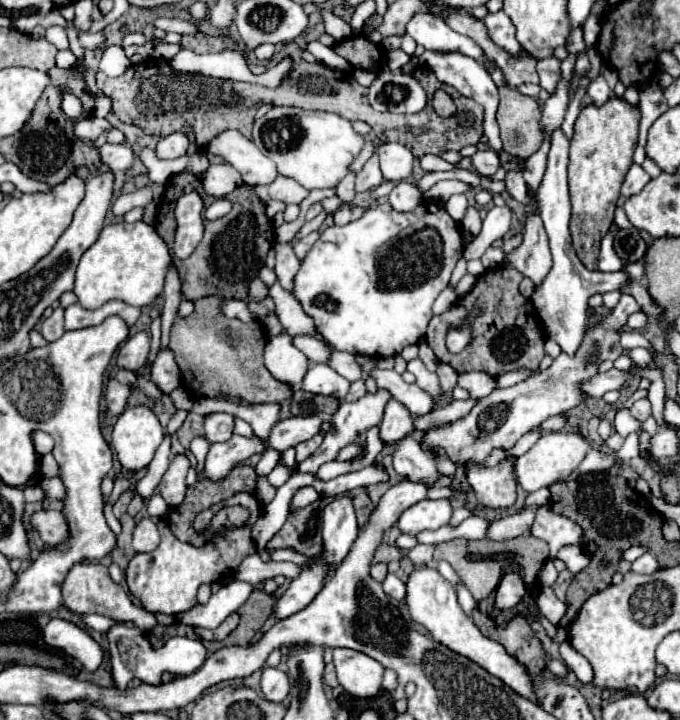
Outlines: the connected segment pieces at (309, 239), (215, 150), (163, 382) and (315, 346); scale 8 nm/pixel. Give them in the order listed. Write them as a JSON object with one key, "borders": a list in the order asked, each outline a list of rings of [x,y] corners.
{"borders":[[[[314,231],[314,233],[306,235],[304,239],[300,239],[298,243],[294,243],[294,253],[296,253],[296,257],[298,257],[300,261],[306,257],[306,253],[308,253],[308,251],[312,249],[312,245],[318,241],[318,237],[320,237],[320,233]]],[[[226,129],[218,133],[206,147],[210,155],[222,157],[228,161],[248,185],[268,185],[276,179],[276,165],[248,139],[242,137],[236,129]]],[[[160,349],[156,361],[154,361],[154,367],[152,367],[152,375],[150,379],[158,385],[160,391],[164,393],[170,393],[172,389],[180,387],[182,385],[182,375],[180,375],[180,369],[176,365],[176,359],[174,359],[174,353],[170,353],[170,349]]],[[[294,337],[294,345],[314,363],[326,363],[328,361],[328,349],[322,341],[314,337]]]]}

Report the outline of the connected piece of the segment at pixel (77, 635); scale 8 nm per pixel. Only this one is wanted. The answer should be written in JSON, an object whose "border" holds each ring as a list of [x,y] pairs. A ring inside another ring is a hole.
{"border":[[[52,619],[44,627],[44,641],[50,647],[66,651],[70,657],[78,659],[84,669],[96,671],[102,665],[104,651],[102,647],[78,625],[64,621],[64,619]]]}

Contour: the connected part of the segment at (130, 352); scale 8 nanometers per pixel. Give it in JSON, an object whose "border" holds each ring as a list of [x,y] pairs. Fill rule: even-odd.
{"border":[[[138,331],[134,335],[130,335],[118,349],[118,357],[116,363],[122,369],[128,371],[138,371],[144,367],[146,357],[150,351],[150,335],[144,331]]]}

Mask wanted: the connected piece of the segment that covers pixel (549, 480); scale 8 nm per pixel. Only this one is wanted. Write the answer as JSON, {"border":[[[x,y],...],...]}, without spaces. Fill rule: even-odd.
{"border":[[[544,431],[542,437],[524,455],[520,455],[516,459],[516,463],[514,463],[516,481],[520,481],[520,485],[526,493],[534,493],[540,487],[548,487],[556,481],[562,481],[564,477],[568,477],[578,467],[578,463],[584,459],[588,447],[590,445],[586,443],[586,439],[576,435],[576,433]]]}

